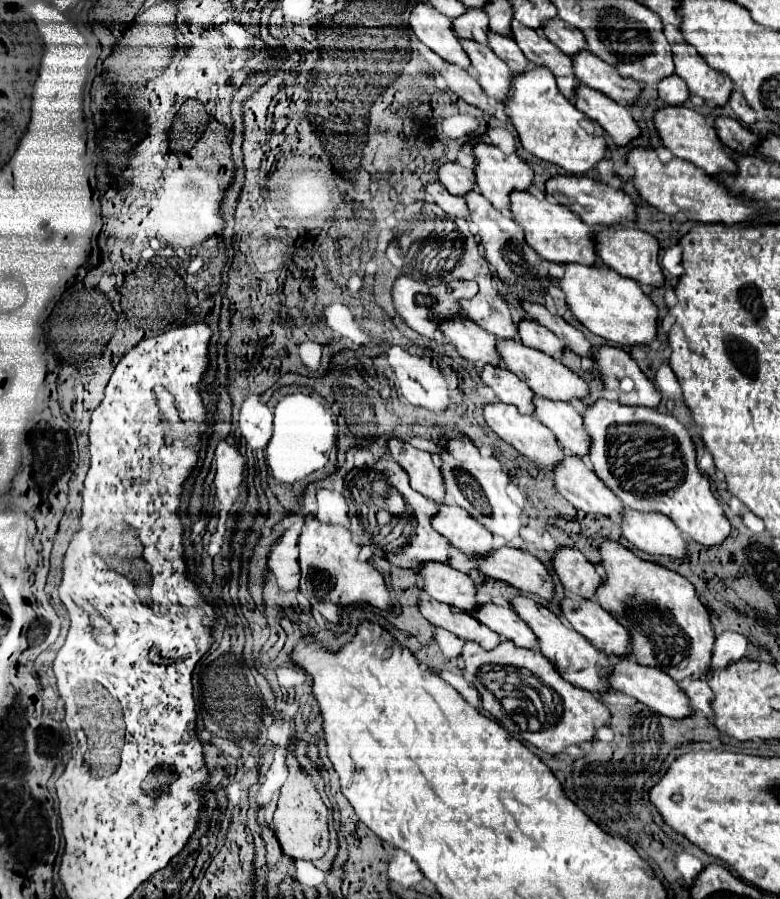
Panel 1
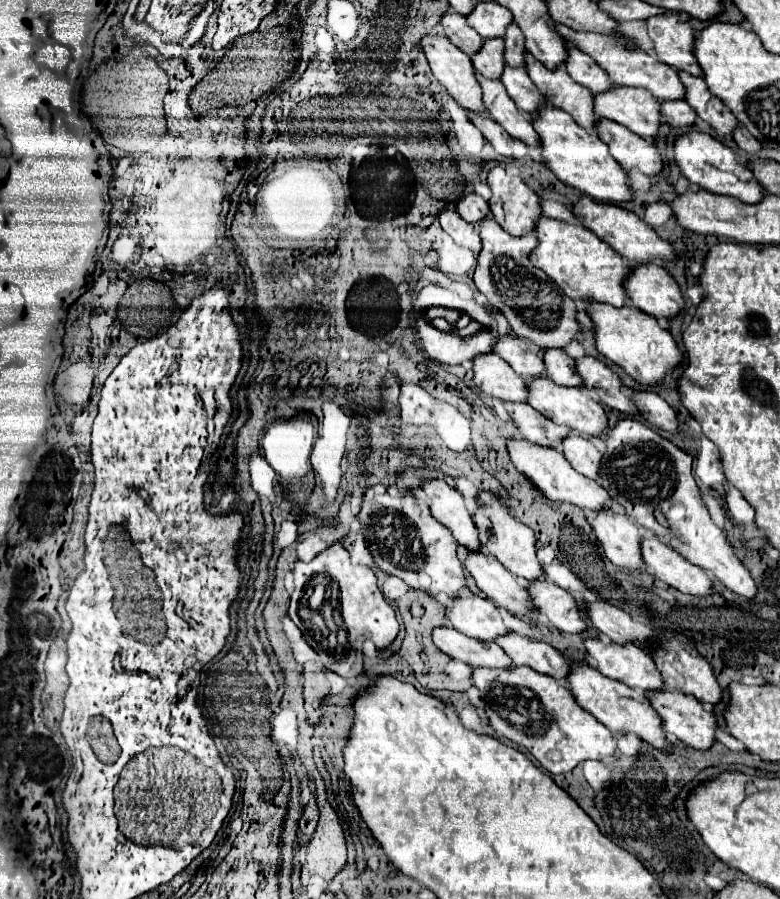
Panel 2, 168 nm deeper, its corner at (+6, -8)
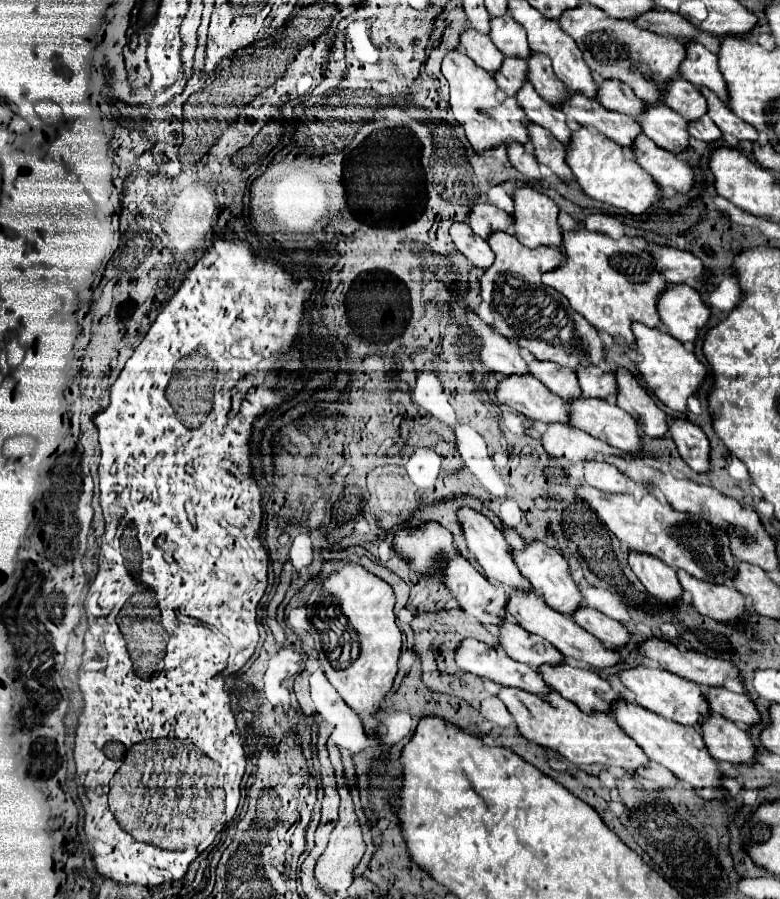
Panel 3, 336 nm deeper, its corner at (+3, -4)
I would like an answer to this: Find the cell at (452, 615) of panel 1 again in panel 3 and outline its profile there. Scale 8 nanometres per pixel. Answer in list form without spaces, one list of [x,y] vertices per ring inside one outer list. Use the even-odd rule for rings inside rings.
[[[465,640],[459,646],[457,662],[459,662],[459,668],[475,676],[493,680],[501,686],[527,690],[531,694],[537,694],[543,700],[547,700],[547,694],[551,692],[551,688],[543,682],[543,678],[537,676],[539,672],[515,662],[503,650],[489,648],[487,644],[477,640]]]

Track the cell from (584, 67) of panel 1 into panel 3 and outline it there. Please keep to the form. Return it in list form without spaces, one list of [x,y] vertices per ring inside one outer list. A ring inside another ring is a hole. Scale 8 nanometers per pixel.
[[[659,104],[659,106],[645,106],[645,112],[637,118],[643,132],[667,152],[679,154],[689,148],[689,132],[687,120],[681,118],[675,110]]]

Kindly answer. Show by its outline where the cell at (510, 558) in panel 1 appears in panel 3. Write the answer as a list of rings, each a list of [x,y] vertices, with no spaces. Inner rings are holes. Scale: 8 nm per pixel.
[[[581,608],[577,614],[573,614],[573,620],[591,632],[595,638],[599,638],[607,648],[625,648],[631,642],[631,632],[619,624],[617,620],[607,618],[605,614],[593,610],[593,608]]]

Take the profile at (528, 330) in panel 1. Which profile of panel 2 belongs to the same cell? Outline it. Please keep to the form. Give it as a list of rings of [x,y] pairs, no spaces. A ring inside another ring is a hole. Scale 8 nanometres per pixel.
[[[544,348],[540,350],[544,366],[548,370],[548,378],[562,386],[580,386],[582,378],[572,370],[572,358],[560,348]]]

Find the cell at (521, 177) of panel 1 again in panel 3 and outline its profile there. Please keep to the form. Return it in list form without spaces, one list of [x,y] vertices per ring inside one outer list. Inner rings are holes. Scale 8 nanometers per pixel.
[[[519,188],[515,200],[515,238],[529,248],[555,246],[563,248],[563,230],[557,224],[559,206],[535,188]]]

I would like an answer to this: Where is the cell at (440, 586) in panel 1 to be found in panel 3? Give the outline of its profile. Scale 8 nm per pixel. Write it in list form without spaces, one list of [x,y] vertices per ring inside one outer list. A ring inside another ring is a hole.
[[[505,622],[497,632],[499,632],[503,650],[511,658],[531,666],[533,670],[537,670],[543,664],[555,666],[555,664],[565,662],[563,654],[559,650],[555,650],[555,646],[551,646],[547,640],[543,640],[535,634],[529,634],[519,624],[511,626],[511,622]]]

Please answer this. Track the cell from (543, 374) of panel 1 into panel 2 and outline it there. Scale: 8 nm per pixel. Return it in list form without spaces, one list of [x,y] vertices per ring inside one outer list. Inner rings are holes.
[[[538,376],[538,378],[530,378],[528,380],[528,404],[532,408],[536,408],[540,414],[544,414],[546,418],[550,418],[554,424],[564,424],[574,432],[580,432],[580,436],[588,438],[588,436],[602,436],[604,428],[606,428],[606,412],[600,406],[600,402],[596,402],[594,398],[580,394],[576,388],[572,386],[560,386],[556,382],[552,382],[550,378]]]

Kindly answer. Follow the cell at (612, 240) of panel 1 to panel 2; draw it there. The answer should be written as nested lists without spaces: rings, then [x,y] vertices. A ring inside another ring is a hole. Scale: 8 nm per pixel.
[[[654,262],[632,266],[632,272],[628,272],[622,286],[630,298],[630,306],[656,318],[672,318],[684,308],[678,284],[662,266],[656,266]]]

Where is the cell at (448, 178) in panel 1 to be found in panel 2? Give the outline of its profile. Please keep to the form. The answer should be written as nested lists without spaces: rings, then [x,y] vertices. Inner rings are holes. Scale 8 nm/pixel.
[[[470,192],[466,196],[462,196],[458,202],[456,202],[456,212],[470,224],[476,224],[480,222],[480,218],[484,218],[488,214],[488,202],[476,194],[476,192]]]

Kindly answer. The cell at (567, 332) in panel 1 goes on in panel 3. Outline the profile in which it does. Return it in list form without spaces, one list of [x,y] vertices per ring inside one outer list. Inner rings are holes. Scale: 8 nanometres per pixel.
[[[625,370],[617,372],[617,386],[619,394],[615,398],[615,404],[629,412],[641,426],[641,430],[651,438],[669,438],[669,424],[667,414],[655,404],[651,394],[645,386],[637,382],[635,376],[631,376]]]

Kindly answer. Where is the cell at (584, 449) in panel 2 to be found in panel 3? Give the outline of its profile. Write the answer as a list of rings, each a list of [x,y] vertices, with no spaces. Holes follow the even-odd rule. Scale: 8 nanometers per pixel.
[[[585,462],[583,464],[583,478],[585,484],[601,490],[601,492],[609,492],[609,494],[627,494],[627,478],[625,474],[619,474],[619,470],[615,470],[613,466],[607,466],[605,462]]]

